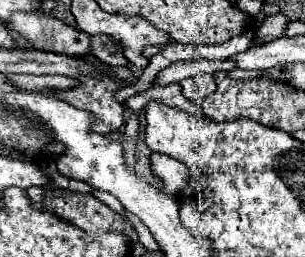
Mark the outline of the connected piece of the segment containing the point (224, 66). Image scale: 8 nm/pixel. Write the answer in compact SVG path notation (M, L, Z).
M182 60L182 62L174 62L168 68L160 70L154 84L156 86L166 86L172 82L180 82L184 78L202 74L202 72L214 72L214 70L234 70L236 64L232 60L220 60L220 62L212 62L212 60Z

